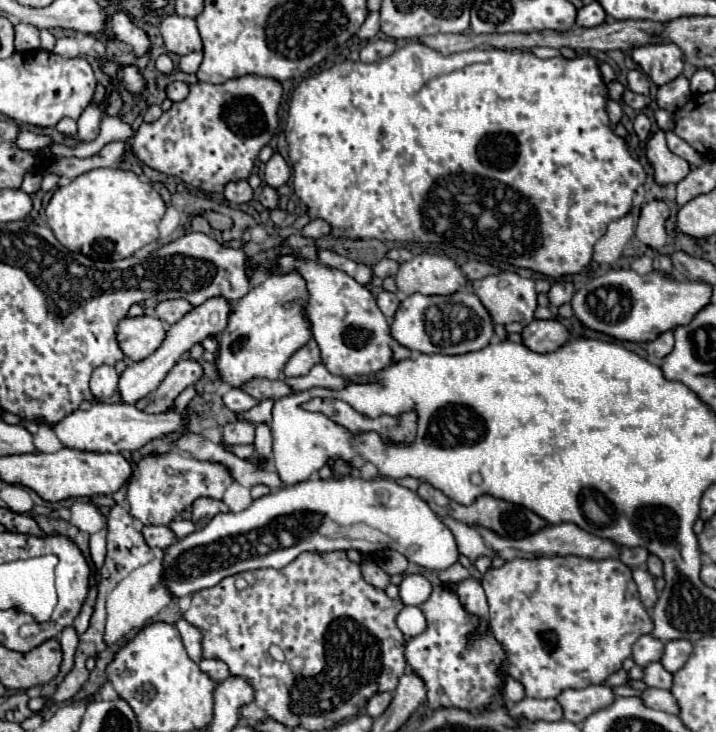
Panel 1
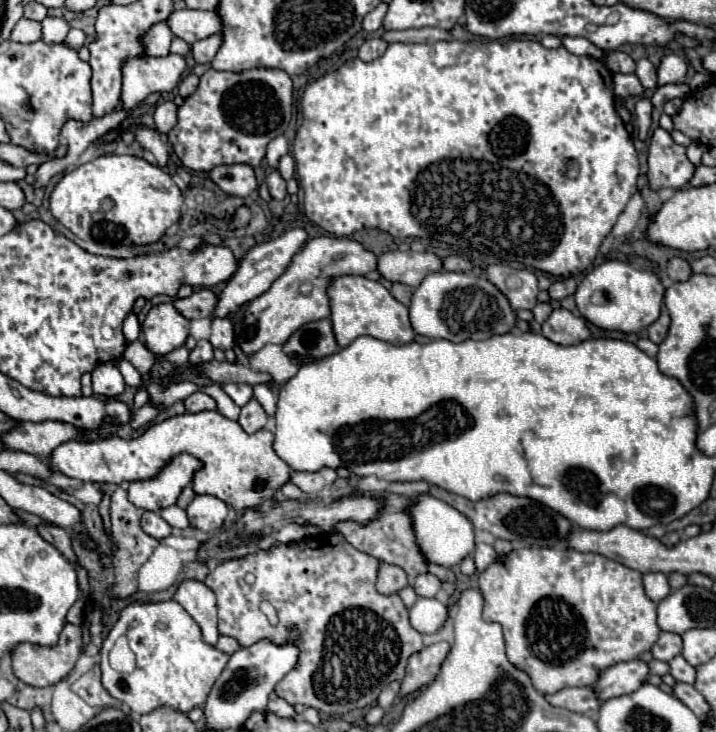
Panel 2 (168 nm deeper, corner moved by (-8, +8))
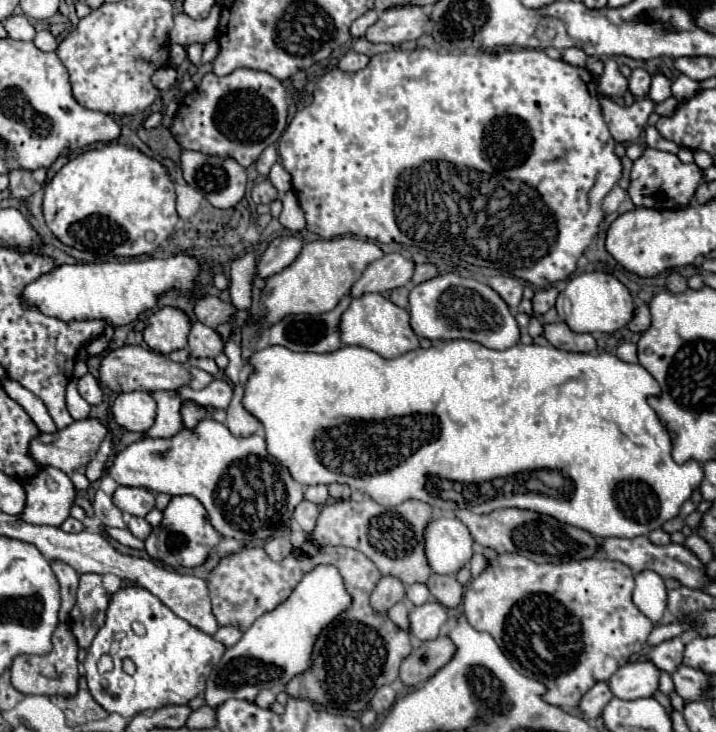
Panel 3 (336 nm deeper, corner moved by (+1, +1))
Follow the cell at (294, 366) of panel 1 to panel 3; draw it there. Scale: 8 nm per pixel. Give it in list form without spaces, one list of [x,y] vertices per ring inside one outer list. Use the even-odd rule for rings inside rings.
[[[345,295],[339,301],[339,305],[329,313],[285,317],[285,321],[279,321],[269,329],[269,345],[281,345],[299,353],[337,351],[341,347],[339,319],[349,303],[351,303],[351,297]]]

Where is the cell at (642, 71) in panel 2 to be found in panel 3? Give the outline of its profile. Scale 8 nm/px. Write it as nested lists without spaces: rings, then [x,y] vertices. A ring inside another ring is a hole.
[[[633,69],[629,77],[629,91],[639,99],[649,93],[651,87],[651,75],[645,69]]]

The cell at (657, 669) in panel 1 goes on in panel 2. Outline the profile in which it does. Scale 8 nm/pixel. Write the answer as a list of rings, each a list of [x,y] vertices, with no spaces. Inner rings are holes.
[[[676,656],[670,660],[670,674],[678,680],[678,682],[686,682],[686,684],[694,684],[696,678],[696,668],[690,666],[682,656]]]

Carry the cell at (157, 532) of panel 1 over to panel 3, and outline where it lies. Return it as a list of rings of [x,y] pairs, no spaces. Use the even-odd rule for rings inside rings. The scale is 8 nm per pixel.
[[[131,517],[131,521],[127,523],[127,527],[129,527],[129,531],[131,531],[135,537],[139,537],[139,539],[147,539],[149,533],[151,533],[151,529],[153,529],[143,517]]]

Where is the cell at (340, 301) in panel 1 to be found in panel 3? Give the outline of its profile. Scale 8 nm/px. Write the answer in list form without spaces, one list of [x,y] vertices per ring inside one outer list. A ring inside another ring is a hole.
[[[365,293],[361,297],[355,297],[351,305],[345,309],[345,313],[341,315],[339,333],[341,333],[343,345],[359,345],[375,351],[385,359],[399,357],[419,347],[419,337],[413,333],[409,325],[409,313],[393,305],[389,299],[385,299],[379,293]]]

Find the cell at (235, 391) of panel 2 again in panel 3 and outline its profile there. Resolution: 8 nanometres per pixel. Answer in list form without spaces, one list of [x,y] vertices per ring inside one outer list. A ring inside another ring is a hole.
[[[213,379],[205,389],[201,391],[193,391],[191,387],[185,389],[177,389],[177,393],[189,401],[195,401],[197,405],[203,407],[213,407],[213,409],[227,409],[233,397],[233,387],[225,381],[217,381]]]

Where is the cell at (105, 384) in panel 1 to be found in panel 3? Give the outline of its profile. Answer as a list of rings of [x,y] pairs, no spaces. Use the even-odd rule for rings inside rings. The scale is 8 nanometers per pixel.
[[[87,373],[79,379],[79,393],[89,405],[99,405],[103,401],[103,387],[101,387],[99,379],[93,377],[91,373]]]

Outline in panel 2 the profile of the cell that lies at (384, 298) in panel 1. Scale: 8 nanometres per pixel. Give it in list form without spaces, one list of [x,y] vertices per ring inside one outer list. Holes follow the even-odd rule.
[[[394,284],[392,286],[392,296],[398,300],[398,302],[402,302],[402,304],[410,304],[410,298],[412,298],[412,288],[410,286],[406,286],[406,284]]]

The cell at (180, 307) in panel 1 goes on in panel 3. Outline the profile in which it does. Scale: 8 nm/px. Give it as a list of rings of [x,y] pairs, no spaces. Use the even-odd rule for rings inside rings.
[[[205,295],[205,297],[201,297],[201,299],[195,301],[193,313],[195,313],[195,317],[197,317],[203,325],[215,327],[215,325],[227,321],[227,319],[233,315],[233,307],[231,307],[227,301],[221,301],[219,297]]]

